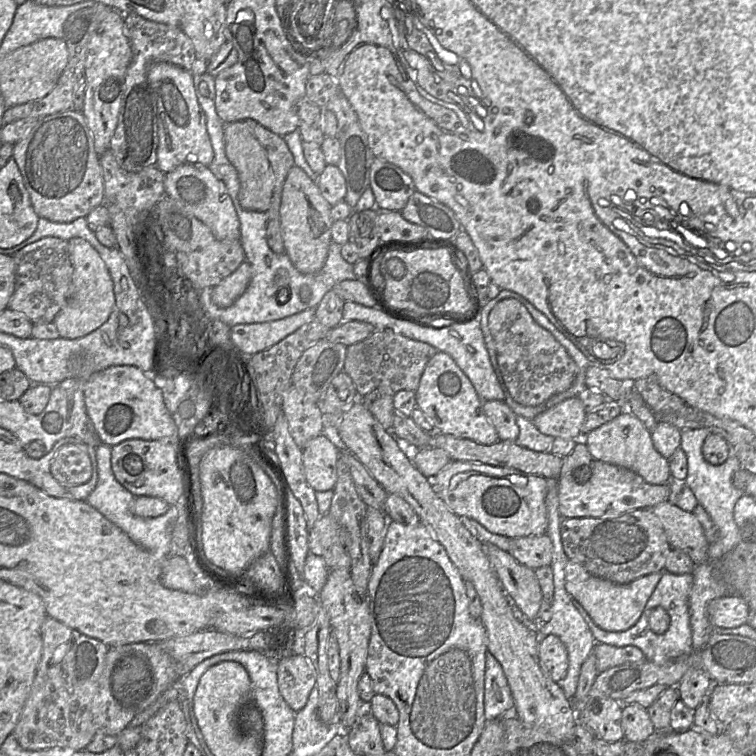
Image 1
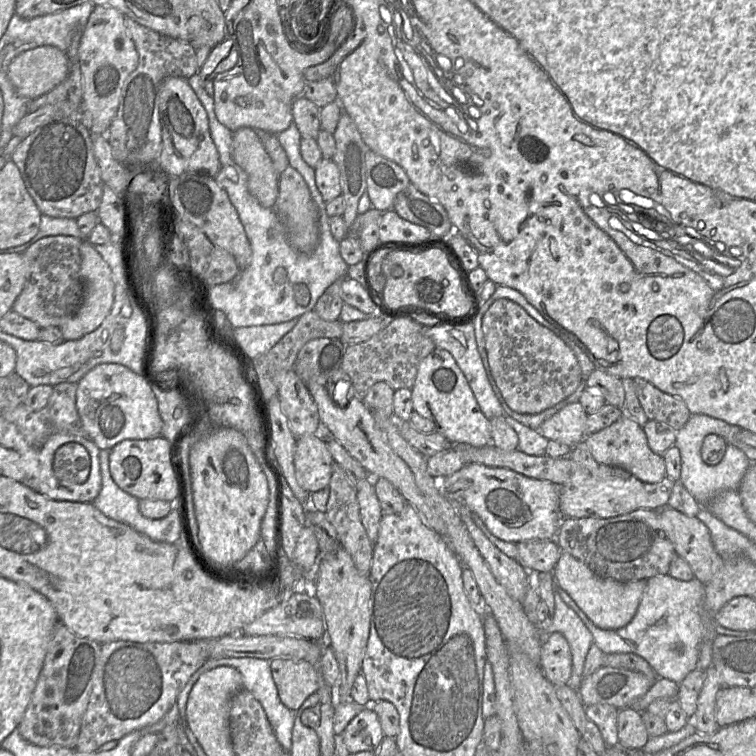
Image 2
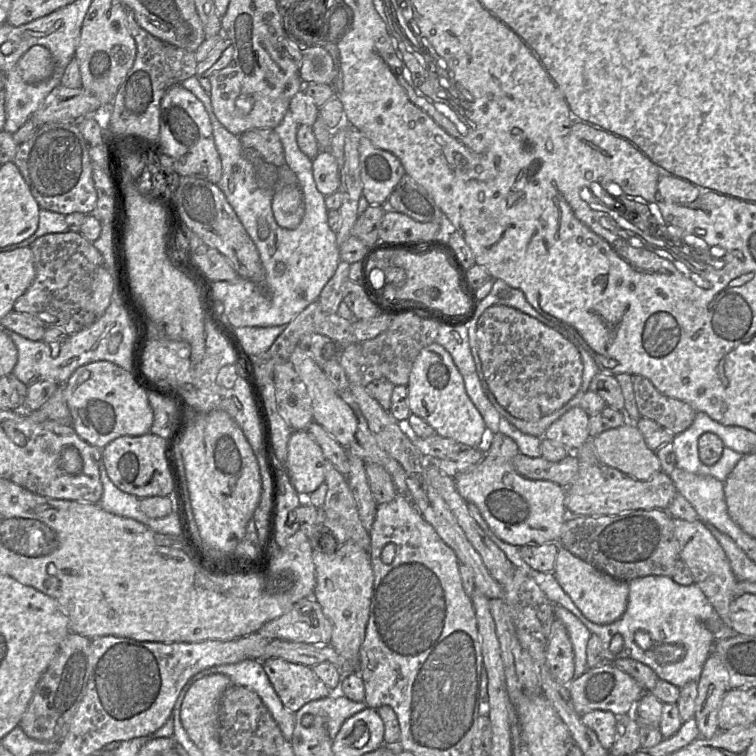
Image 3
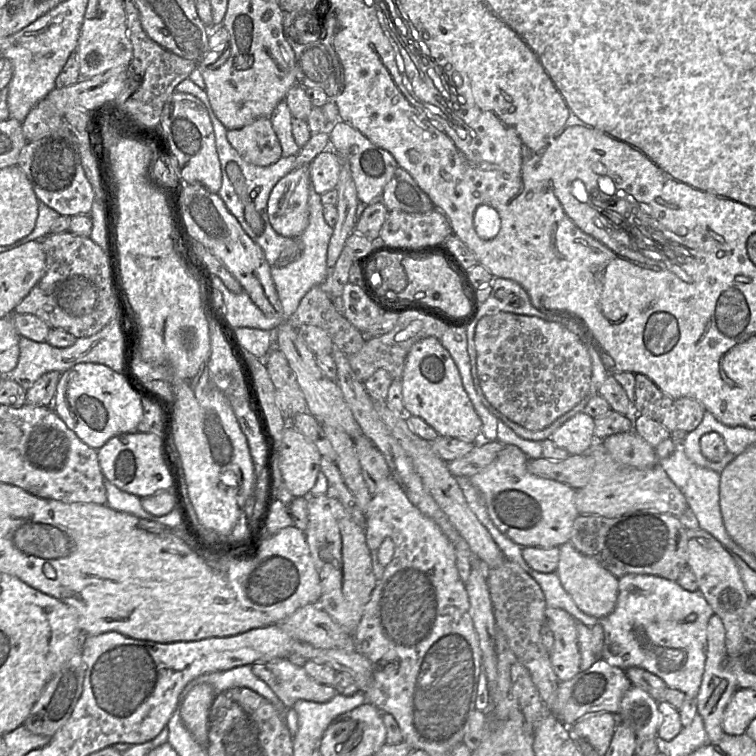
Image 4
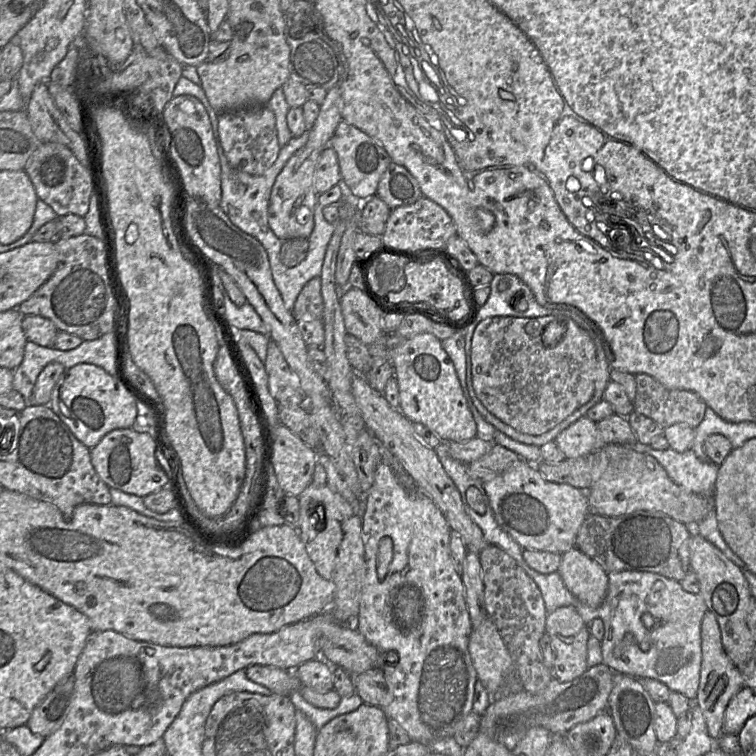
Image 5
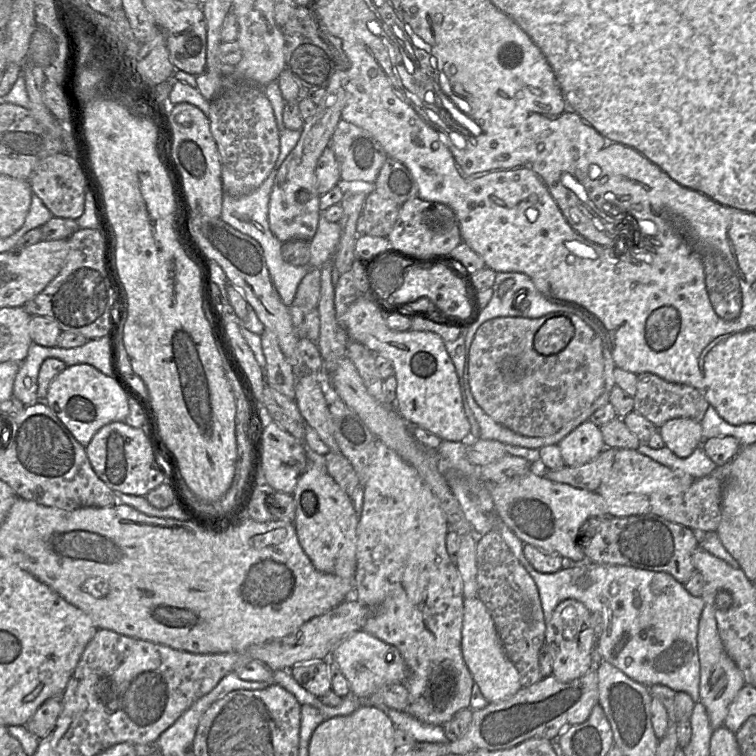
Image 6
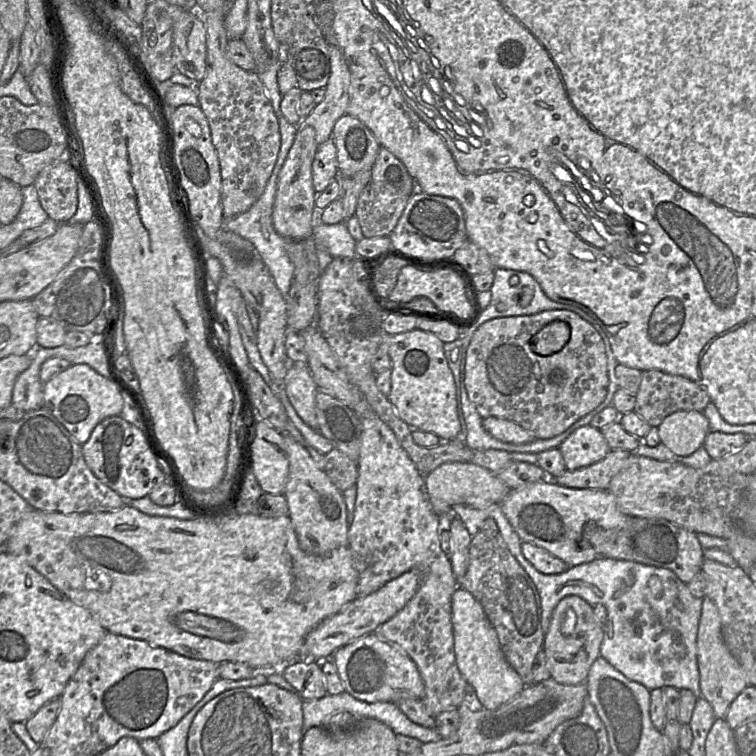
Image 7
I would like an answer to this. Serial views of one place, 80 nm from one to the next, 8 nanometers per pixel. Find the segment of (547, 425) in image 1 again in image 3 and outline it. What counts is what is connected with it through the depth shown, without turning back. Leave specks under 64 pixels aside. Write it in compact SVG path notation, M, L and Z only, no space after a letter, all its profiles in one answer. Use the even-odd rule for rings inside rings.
M580 406L573 407L554 421L543 437L565 446L570 451L575 451L591 439L589 418L590 416Z

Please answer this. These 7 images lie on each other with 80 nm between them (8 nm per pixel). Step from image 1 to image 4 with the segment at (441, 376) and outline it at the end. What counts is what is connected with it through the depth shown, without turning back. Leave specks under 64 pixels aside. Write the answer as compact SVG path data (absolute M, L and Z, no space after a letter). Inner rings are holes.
M428 337L412 346L405 361L401 382L406 415L420 417L442 437L469 443L482 440L482 421L465 392L454 360L439 339Z

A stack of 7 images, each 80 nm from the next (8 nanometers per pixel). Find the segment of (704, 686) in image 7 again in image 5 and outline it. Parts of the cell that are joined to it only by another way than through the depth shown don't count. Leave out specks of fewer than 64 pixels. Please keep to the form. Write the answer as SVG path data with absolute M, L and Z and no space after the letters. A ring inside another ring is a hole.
M707 610L701 623L702 663L696 703L702 710L708 733L715 741L723 734L724 714L730 700L744 686L740 670L727 656L722 645L721 631L715 615Z

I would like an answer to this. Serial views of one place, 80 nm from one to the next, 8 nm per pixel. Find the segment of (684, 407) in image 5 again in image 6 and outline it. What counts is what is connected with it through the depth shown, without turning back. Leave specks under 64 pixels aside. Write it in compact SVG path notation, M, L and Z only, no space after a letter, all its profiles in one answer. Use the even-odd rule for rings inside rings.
M652 373L637 375L637 391L634 397L634 411L660 428L665 422L674 418L690 418L701 422L709 403L704 395L696 388L668 382Z

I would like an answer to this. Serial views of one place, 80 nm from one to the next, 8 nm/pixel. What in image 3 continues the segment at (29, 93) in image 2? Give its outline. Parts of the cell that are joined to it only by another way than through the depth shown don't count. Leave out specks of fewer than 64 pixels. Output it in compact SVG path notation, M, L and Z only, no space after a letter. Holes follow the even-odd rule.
M35 45L20 57L17 68L26 83L36 84L50 78L54 70L54 61L47 48Z

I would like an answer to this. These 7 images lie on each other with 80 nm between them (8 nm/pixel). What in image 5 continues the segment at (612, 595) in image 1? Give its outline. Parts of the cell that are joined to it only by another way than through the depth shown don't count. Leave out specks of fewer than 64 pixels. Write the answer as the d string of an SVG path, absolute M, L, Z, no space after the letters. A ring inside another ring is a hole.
M578 548L561 555L558 572L566 588L585 605L596 608L605 601L608 573Z

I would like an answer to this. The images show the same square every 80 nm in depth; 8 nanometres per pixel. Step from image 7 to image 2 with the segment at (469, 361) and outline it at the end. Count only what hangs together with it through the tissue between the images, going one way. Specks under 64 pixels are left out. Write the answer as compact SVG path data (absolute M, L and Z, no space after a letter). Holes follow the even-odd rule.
M496 300L484 314L482 330L491 376L511 410L538 414L569 397L581 383L581 367L573 351L516 302Z

